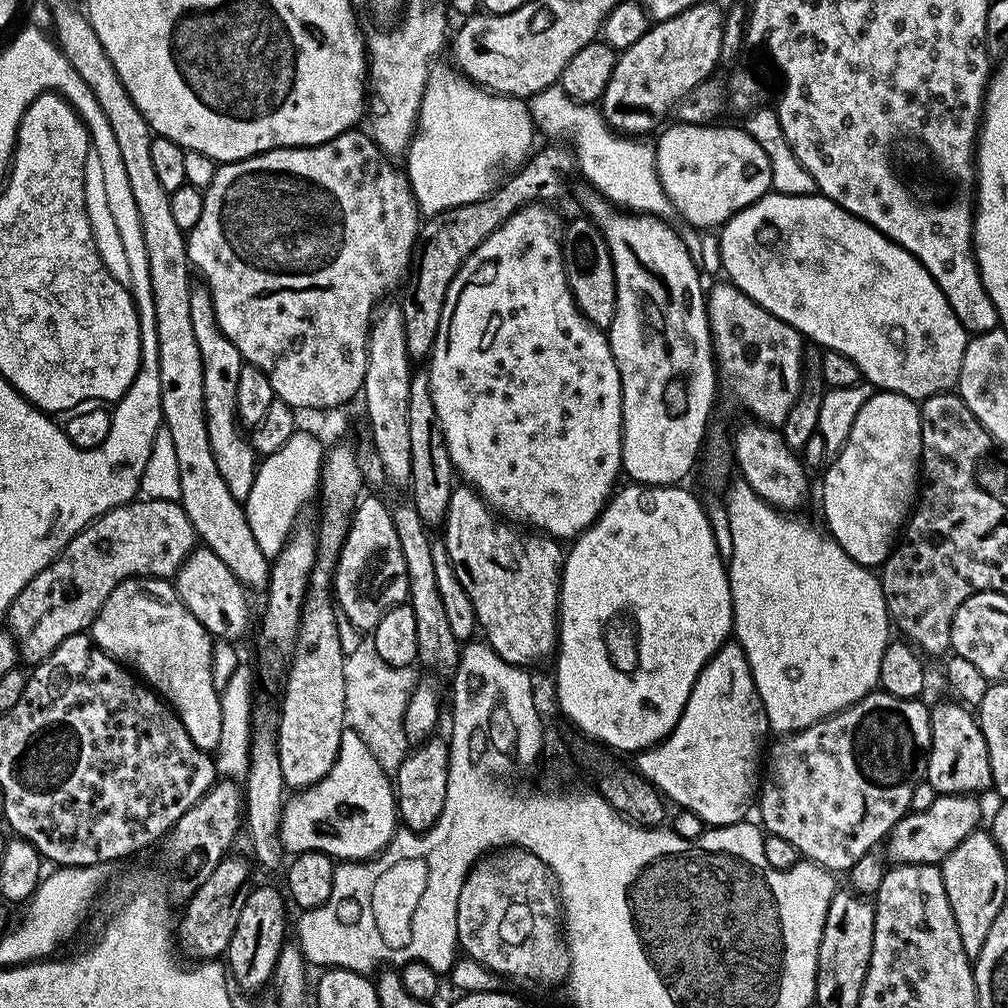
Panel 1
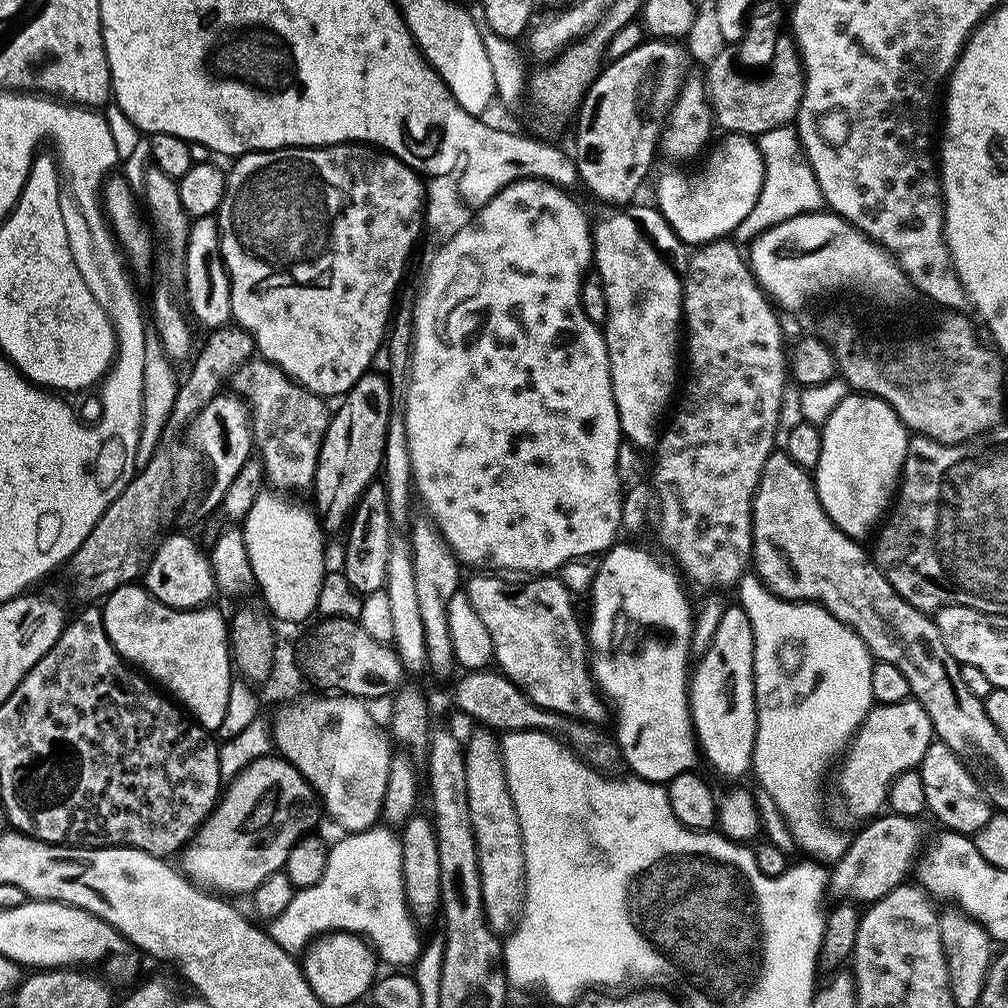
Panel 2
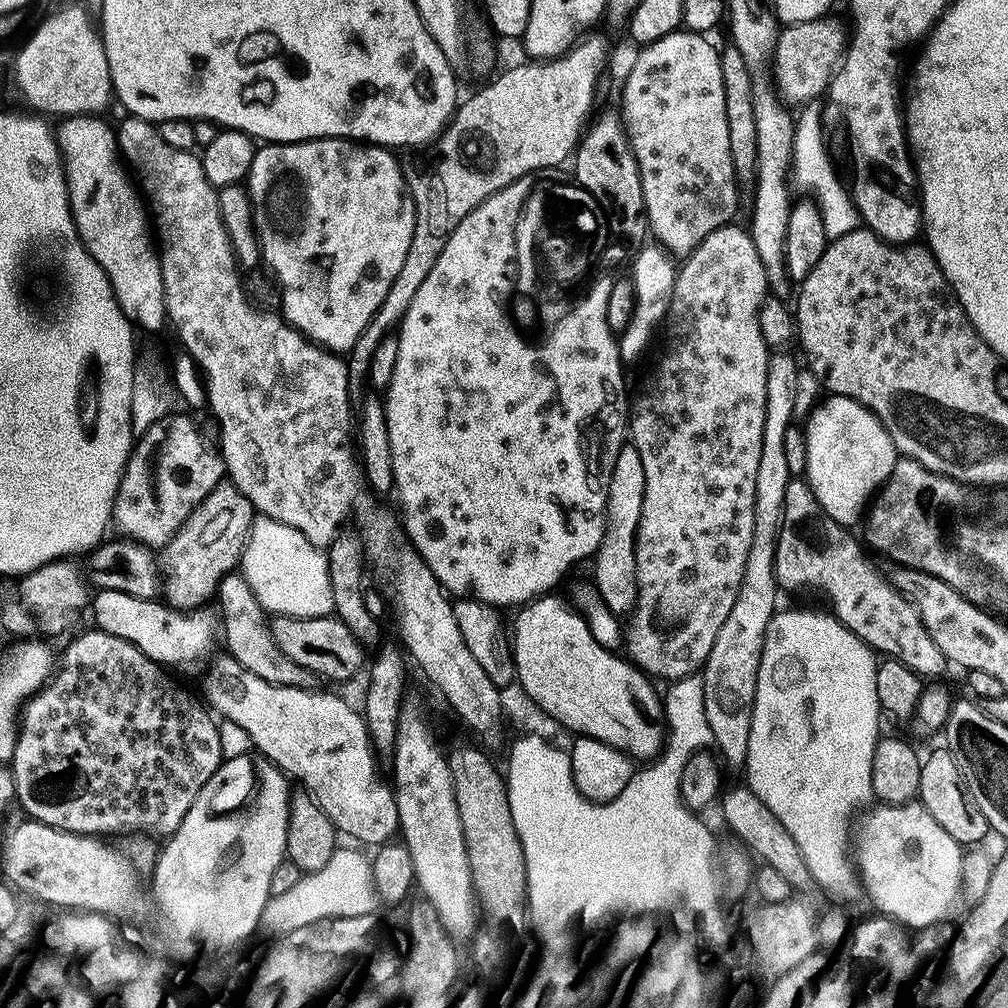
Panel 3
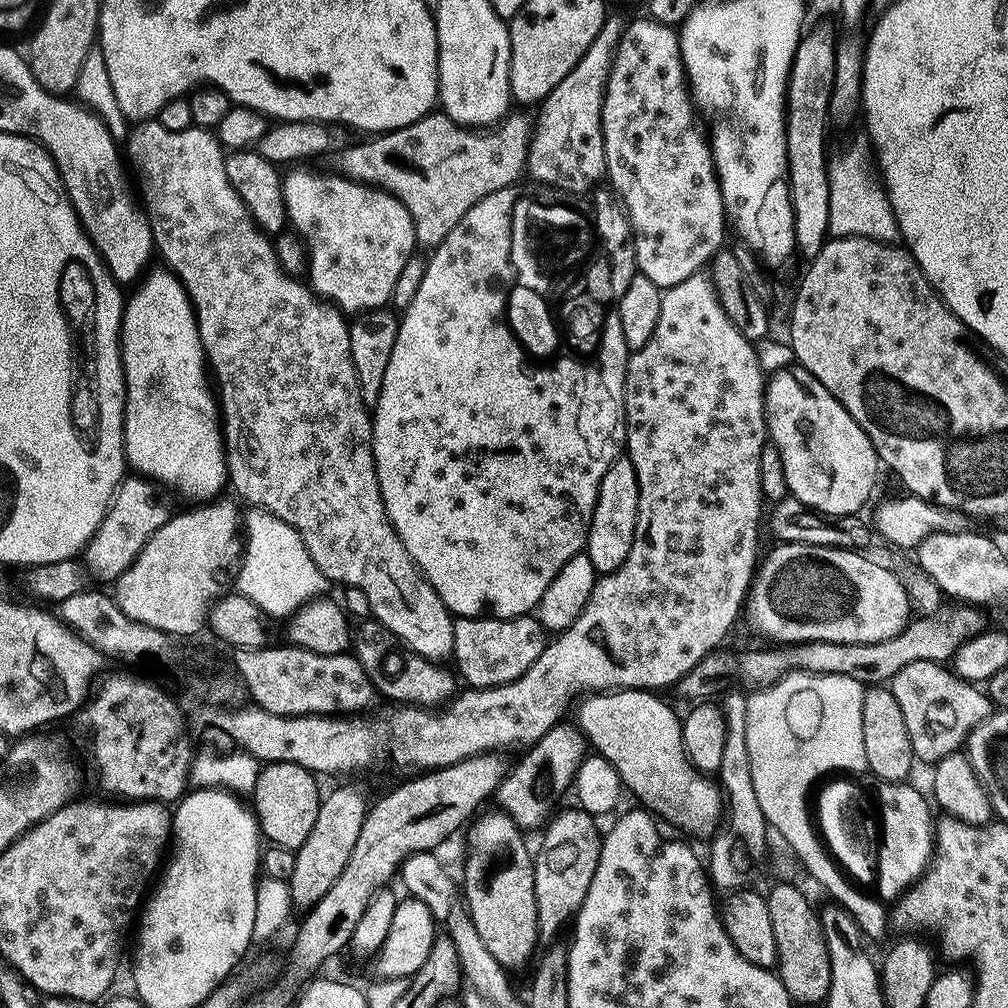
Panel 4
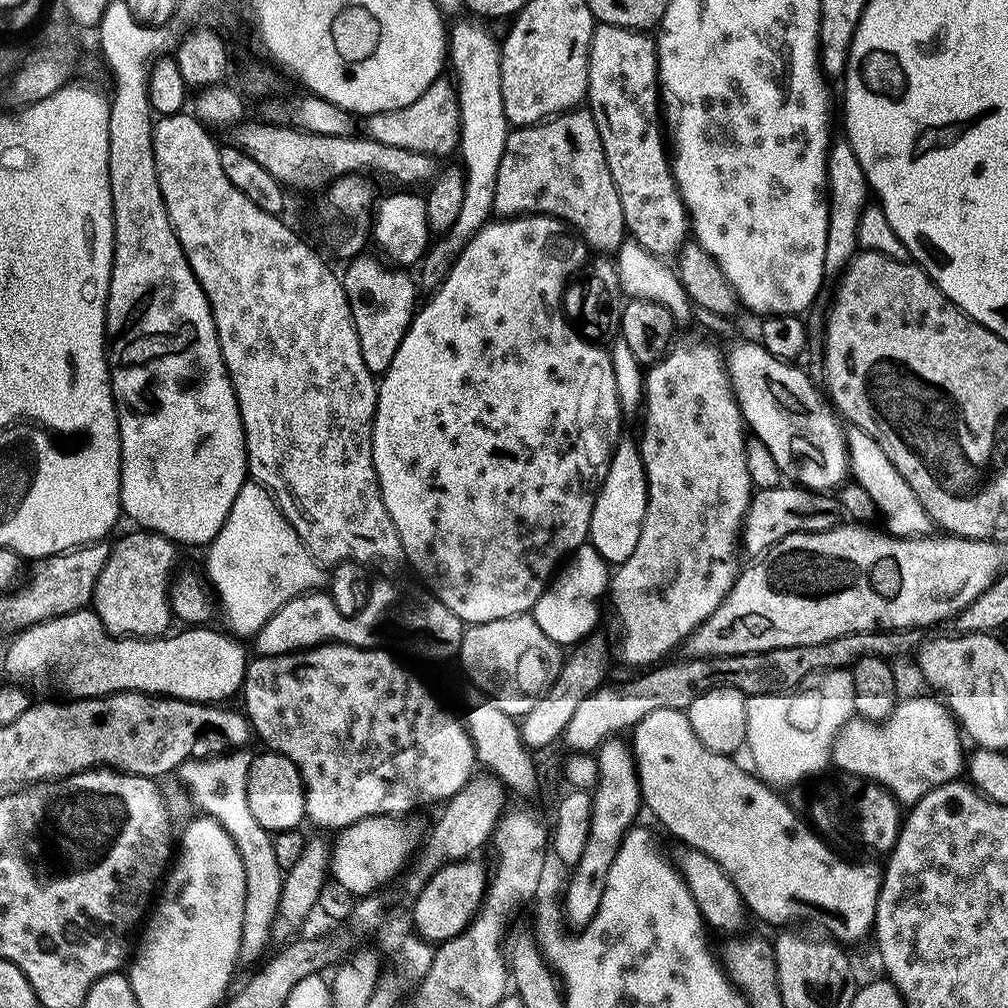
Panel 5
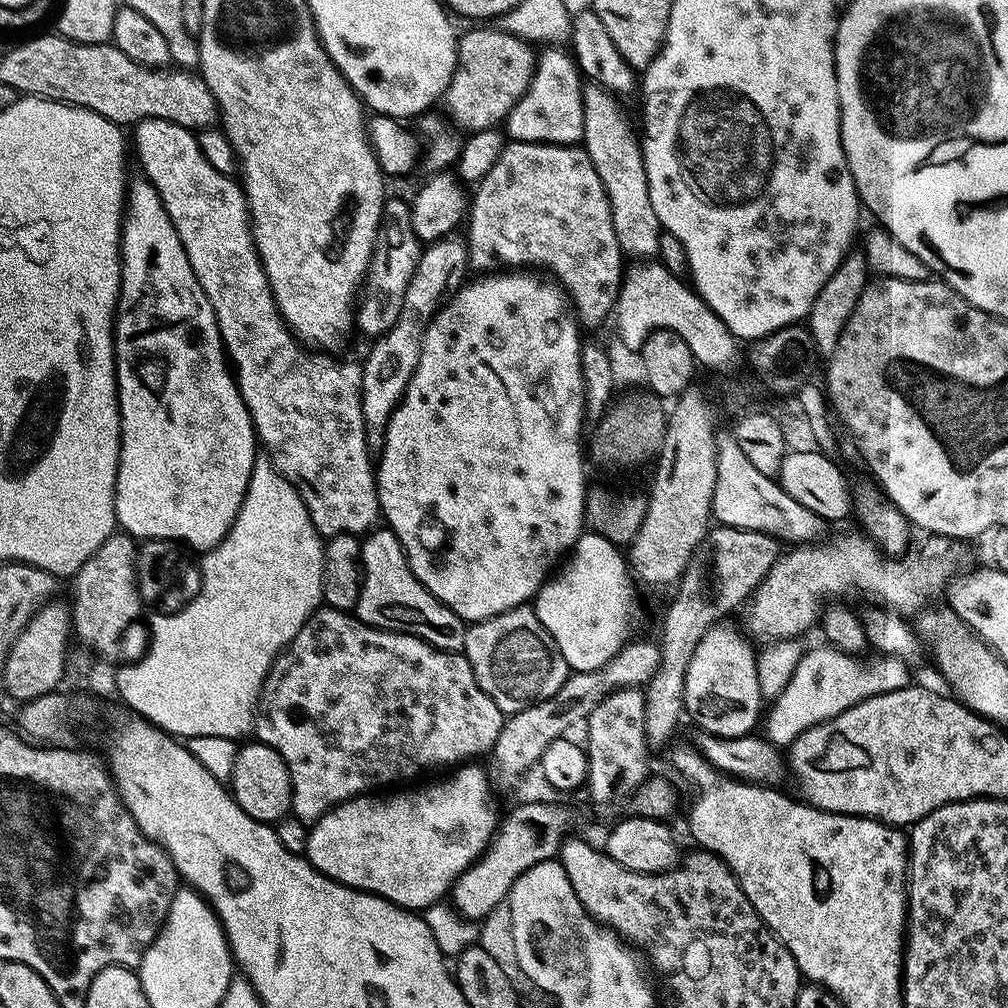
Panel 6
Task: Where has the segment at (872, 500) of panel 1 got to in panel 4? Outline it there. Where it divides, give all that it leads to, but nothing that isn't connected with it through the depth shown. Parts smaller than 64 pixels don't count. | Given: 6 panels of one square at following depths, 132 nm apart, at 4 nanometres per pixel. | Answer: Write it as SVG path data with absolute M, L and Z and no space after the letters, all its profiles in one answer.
M791 366L773 371L764 386L764 420L768 424L768 440L778 448L782 470L785 472L785 485L789 493L801 500L807 508L823 512L826 516L850 516L859 513L860 507L868 500L872 487L876 484L878 457L870 438L850 418L850 414L804 368Z

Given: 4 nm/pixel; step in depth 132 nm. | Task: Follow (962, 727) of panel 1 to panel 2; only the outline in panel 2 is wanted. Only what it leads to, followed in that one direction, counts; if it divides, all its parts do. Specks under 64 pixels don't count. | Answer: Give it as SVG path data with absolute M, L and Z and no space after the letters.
M933 742L926 750L918 769L925 786L925 806L941 829L949 832L975 834L990 822L994 809L986 798L982 786L972 777L968 765L962 763L958 754L946 744Z

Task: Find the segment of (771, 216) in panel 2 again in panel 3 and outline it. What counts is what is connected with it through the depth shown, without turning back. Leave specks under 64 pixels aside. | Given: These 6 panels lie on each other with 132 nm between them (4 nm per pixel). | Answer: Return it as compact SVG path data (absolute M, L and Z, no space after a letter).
M811 102L799 109L794 120L792 129L792 167L790 169L791 179L796 179L796 184L802 193L811 194L817 207L820 208L821 217L825 224L825 234L828 238L835 238L842 234L850 234L856 228L861 227L862 221L856 210L852 197L840 185L836 178L836 170L832 166L832 160L828 157L828 148L824 145L824 124L822 119L822 108L819 103Z

